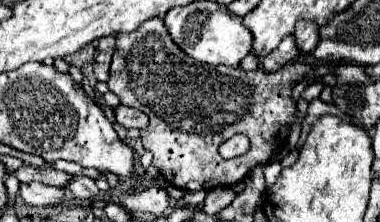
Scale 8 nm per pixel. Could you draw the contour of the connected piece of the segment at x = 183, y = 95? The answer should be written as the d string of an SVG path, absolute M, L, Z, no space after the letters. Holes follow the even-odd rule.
M149 19L133 33L117 35L117 49L111 63L111 77L107 81L109 91L113 91L123 105L135 107L149 115L149 125L141 129L141 141L147 151L153 153L153 167L165 177L167 183L183 191L209 191L211 187L233 187L243 181L255 165L267 165L271 157L277 157L287 145L285 129L297 121L297 105L291 97L297 81L309 75L315 65L289 61L279 71L267 73L263 69L243 71L227 65L207 65L191 61L169 37L163 19ZM237 133L251 139L251 149L243 157L223 159L217 153L219 139L225 141Z

